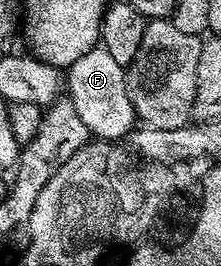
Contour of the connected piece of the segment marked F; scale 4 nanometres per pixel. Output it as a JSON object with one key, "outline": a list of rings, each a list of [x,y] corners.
{"outline":[[[105,47],[90,49],[88,55],[80,55],[68,67],[68,99],[76,107],[76,115],[84,119],[87,134],[95,138],[117,142],[135,128],[136,110],[126,89],[126,69],[108,55]]]}

